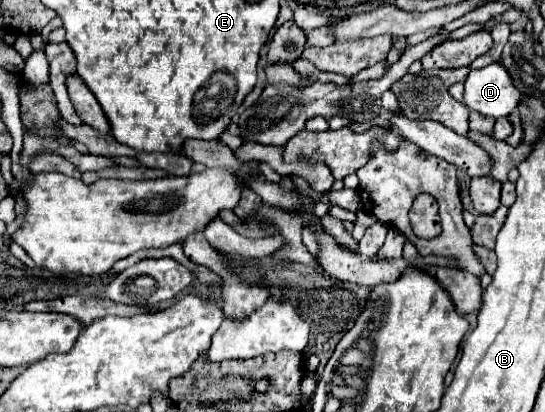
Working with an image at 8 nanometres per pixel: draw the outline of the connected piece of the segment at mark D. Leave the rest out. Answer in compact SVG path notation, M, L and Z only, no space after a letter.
M495 62L479 70L471 70L465 80L463 104L469 110L491 118L509 116L519 104L521 92L513 86L507 70Z

